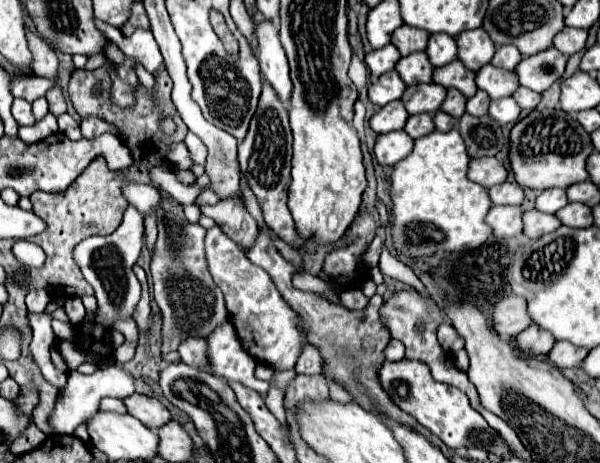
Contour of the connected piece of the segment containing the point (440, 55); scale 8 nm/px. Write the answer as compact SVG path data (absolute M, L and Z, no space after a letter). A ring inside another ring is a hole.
M431 34L425 52L433 66L445 66L457 58L455 40L449 34Z

